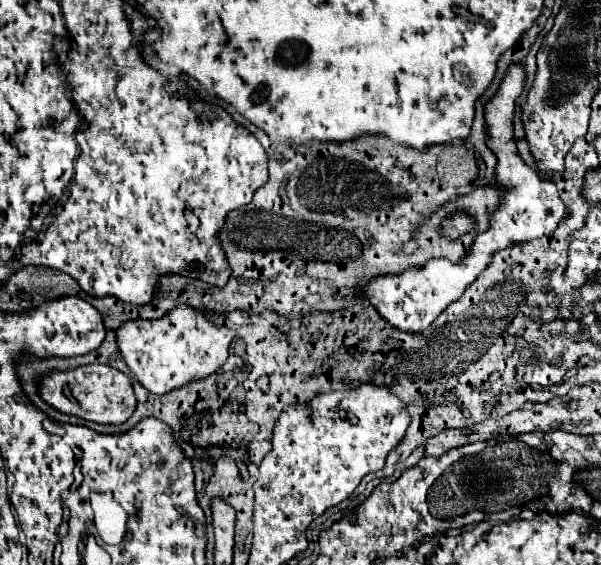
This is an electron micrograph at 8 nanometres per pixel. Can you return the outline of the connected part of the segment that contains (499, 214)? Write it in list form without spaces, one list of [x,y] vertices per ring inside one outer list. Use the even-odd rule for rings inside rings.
[[[509,66],[499,92],[489,102],[489,142],[493,144],[493,152],[497,156],[497,184],[501,190],[507,190],[505,196],[501,196],[501,208],[493,212],[491,226],[487,232],[481,232],[471,252],[465,260],[459,264],[451,264],[445,258],[429,260],[419,270],[407,270],[403,274],[387,274],[379,276],[373,282],[363,284],[363,294],[371,298],[371,304],[377,308],[377,312],[389,320],[393,326],[405,330],[405,332],[421,332],[425,330],[453,300],[457,300],[465,286],[471,284],[489,264],[491,254],[507,248],[513,242],[525,242],[533,238],[541,238],[549,232],[553,232],[559,224],[559,220],[565,216],[565,204],[559,198],[559,192],[553,182],[543,180],[533,168],[529,168],[517,154],[517,146],[513,144],[513,108],[515,100],[523,90],[525,82],[525,70],[523,66]]]

